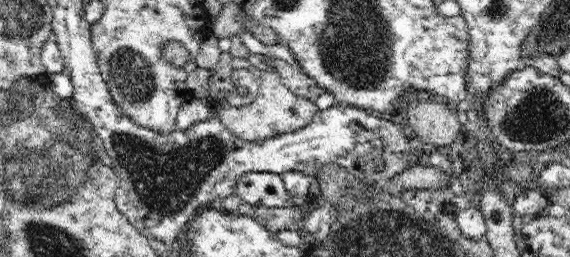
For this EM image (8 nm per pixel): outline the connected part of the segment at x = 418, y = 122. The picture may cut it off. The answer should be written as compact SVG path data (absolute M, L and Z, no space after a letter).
M433 98L428 101L415 99L409 103L406 113L409 127L424 144L431 144L435 148L449 147L461 134L455 109L446 102L435 103Z

